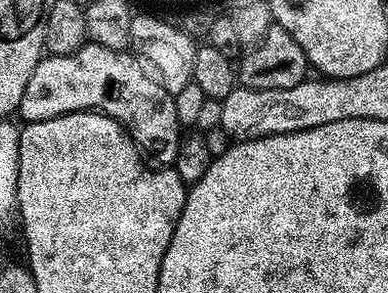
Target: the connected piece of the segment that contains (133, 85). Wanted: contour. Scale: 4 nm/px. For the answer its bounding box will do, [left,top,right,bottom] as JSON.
[18,43,182,167]

